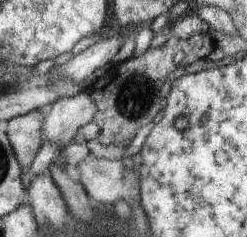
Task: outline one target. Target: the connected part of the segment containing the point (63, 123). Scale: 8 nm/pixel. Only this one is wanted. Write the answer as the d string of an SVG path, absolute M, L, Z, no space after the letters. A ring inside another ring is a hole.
M89 90L73 97L60 97L44 109L43 143L54 141L62 150L74 144L77 132L95 118L97 110Z

